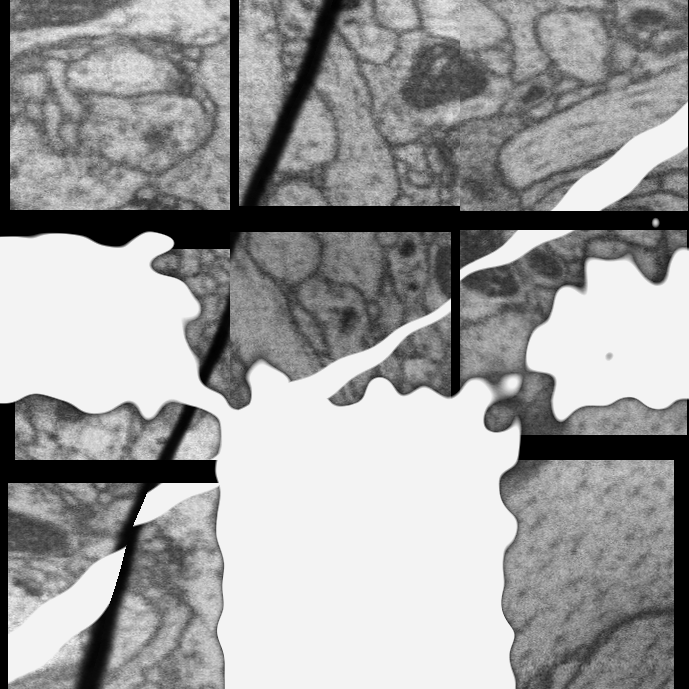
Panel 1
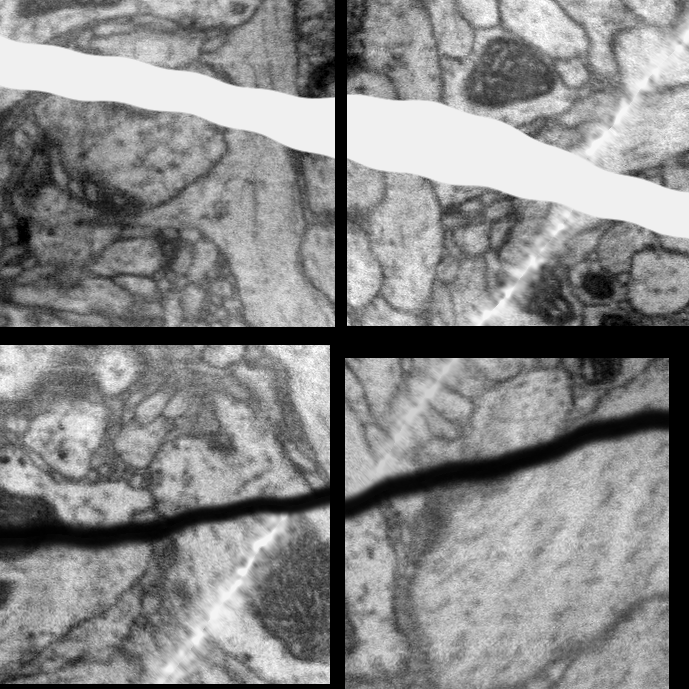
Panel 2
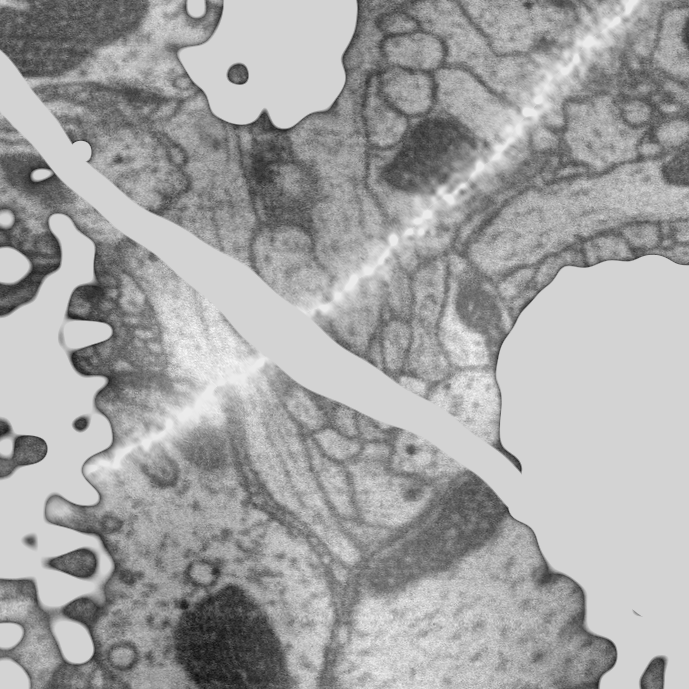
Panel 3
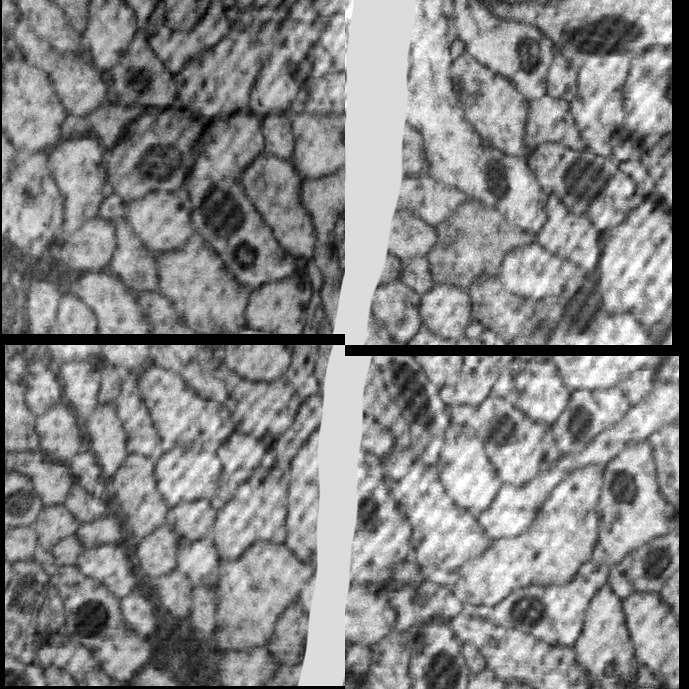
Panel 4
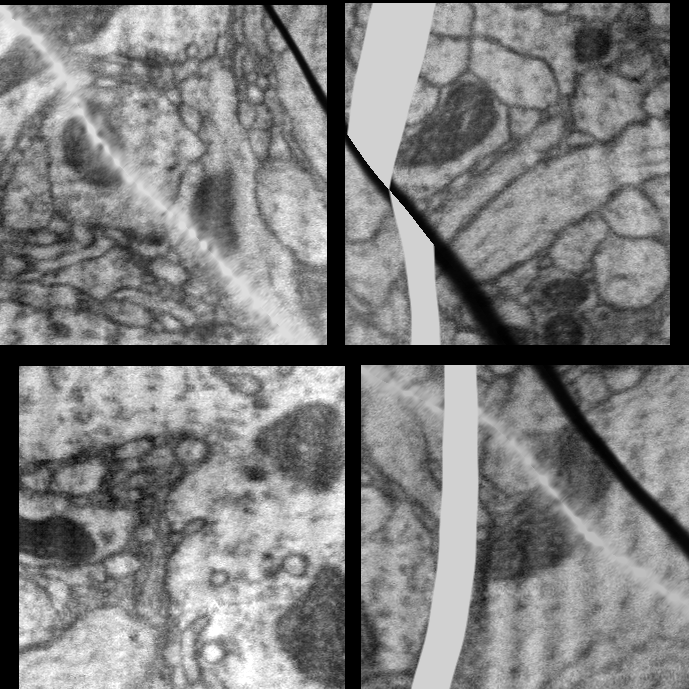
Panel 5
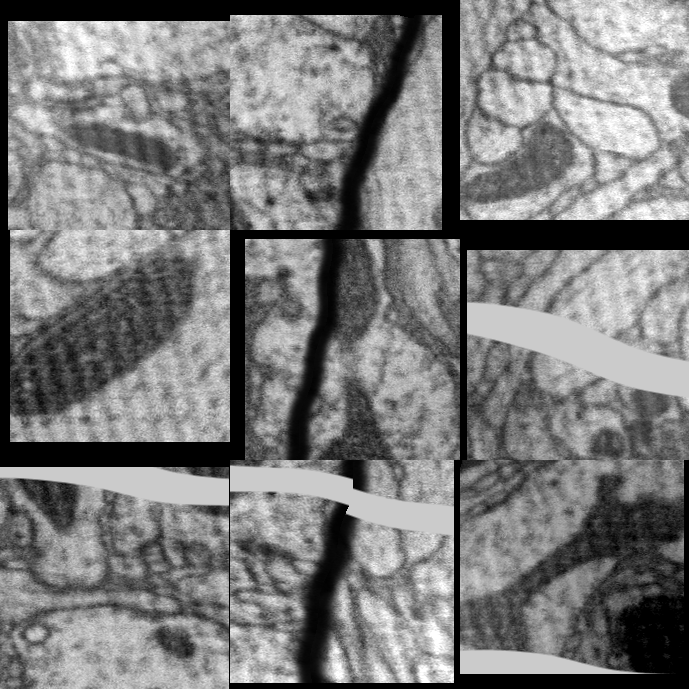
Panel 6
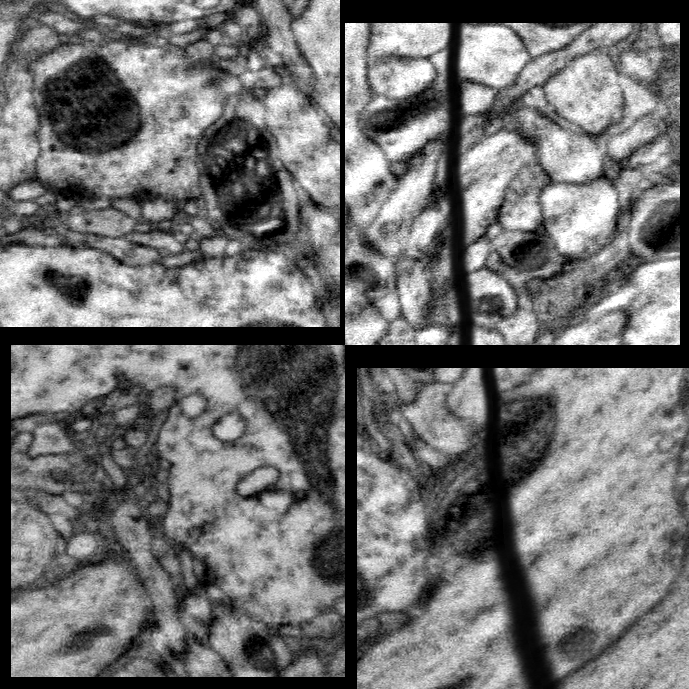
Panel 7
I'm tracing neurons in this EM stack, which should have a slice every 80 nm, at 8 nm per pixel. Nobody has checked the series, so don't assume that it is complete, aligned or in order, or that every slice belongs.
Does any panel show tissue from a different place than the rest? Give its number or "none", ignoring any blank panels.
4

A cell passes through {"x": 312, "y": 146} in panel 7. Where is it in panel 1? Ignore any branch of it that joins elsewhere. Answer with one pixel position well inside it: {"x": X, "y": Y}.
{"x": 284, "y": 246}

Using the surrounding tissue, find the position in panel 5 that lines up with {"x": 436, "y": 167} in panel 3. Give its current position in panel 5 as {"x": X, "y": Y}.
{"x": 459, "y": 136}

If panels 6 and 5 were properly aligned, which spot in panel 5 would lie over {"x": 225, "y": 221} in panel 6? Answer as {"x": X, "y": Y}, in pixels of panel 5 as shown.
{"x": 138, "y": 603}

